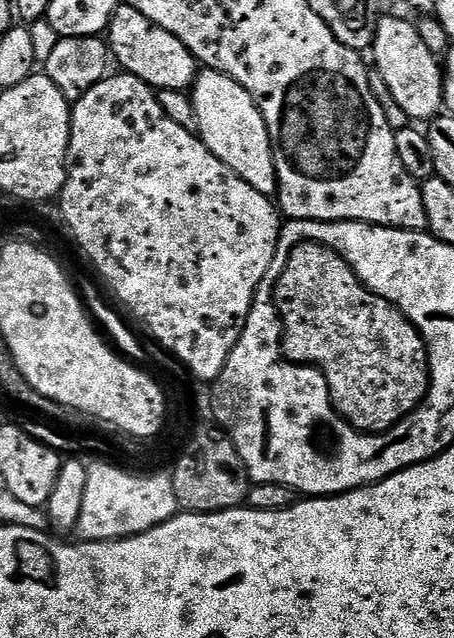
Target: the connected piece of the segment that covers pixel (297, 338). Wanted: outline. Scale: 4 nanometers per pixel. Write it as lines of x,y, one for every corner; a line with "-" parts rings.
304,243
295,246
289,255
287,266
283,274
277,280
277,285
273,287
273,300
277,304
277,312
281,315
281,355
284,359
293,364
304,364
320,370
325,379
325,384
329,388
329,399
333,406
333,411
340,419
345,420
351,427
356,428
362,434
376,434
387,432
394,424
404,420
405,417
419,407
422,400
429,392
429,362
425,350
425,341
417,332
417,327
402,314
399,309
387,303
382,296
366,288
351,270
351,266
339,254
335,254
327,246
322,244

